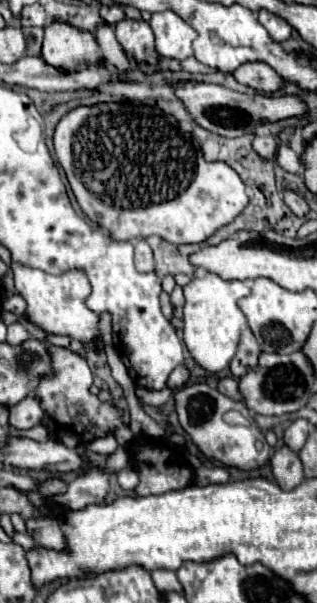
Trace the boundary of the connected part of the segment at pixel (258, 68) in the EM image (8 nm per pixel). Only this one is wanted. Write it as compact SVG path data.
M245 62L233 72L239 84L255 88L257 92L275 92L283 88L283 78L265 62Z

